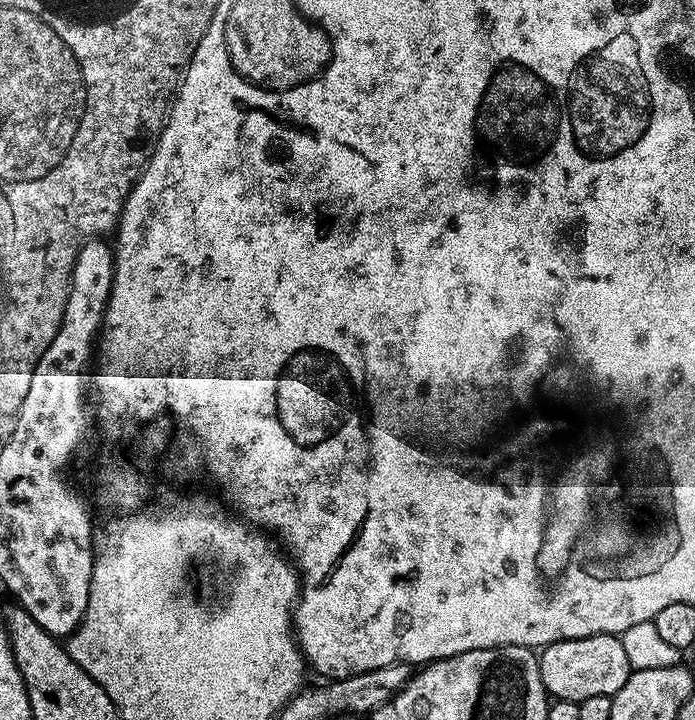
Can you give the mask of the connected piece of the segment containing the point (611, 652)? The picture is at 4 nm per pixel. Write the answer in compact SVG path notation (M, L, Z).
M597 632L577 640L559 640L539 653L540 677L549 697L557 700L581 701L595 696L613 696L634 670L622 650L619 635Z

